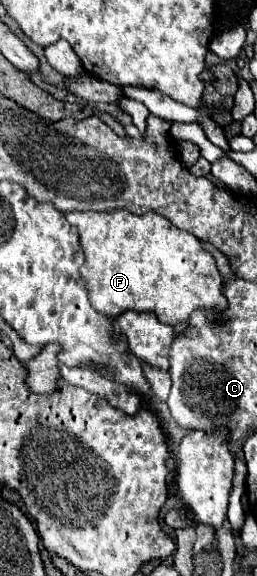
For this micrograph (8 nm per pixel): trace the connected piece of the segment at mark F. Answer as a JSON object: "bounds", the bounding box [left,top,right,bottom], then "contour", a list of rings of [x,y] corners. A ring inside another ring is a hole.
{"bounds":[67,210,227,326],"contour":[[[127,210],[113,212],[69,212],[67,220],[79,228],[81,248],[85,252],[85,268],[81,270],[91,292],[91,304],[105,316],[117,318],[127,310],[135,312],[153,312],[157,318],[169,326],[189,322],[189,316],[195,310],[213,310],[215,320],[221,318],[227,302],[223,296],[223,280],[215,266],[215,258],[201,246],[201,242],[173,226],[167,218],[159,214],[133,216]]]}

